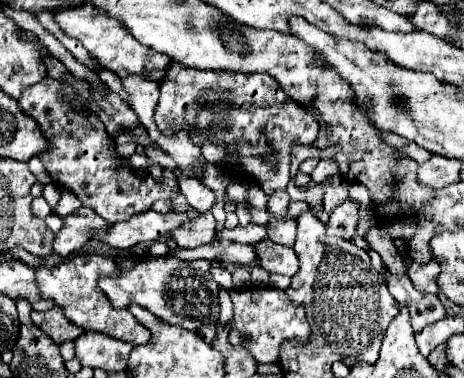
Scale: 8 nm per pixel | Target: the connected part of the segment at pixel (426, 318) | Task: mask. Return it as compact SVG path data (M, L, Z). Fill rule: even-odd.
M386 268L386 278L388 278L388 290L390 294L410 312L410 322L414 328L414 334L418 334L424 326L442 320L446 316L442 302L438 296L428 296L412 286L412 280L408 274L398 276Z

